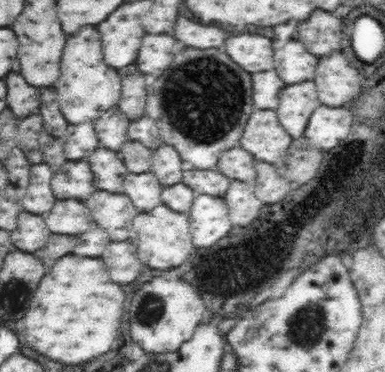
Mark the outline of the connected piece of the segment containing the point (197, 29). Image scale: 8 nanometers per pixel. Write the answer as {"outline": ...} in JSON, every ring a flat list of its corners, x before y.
{"outline":[[180,17,174,35,178,41,182,41,186,47,196,47,196,49,210,49,210,47,224,47,226,33,218,27,204,27,200,23,194,23,190,19]]}

